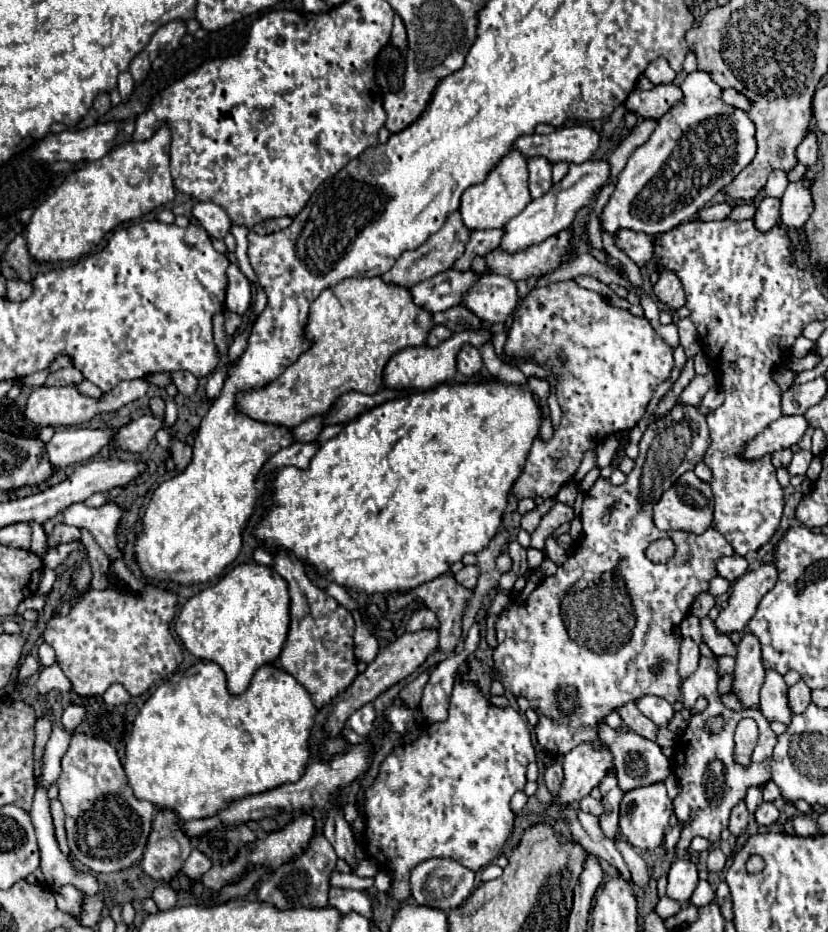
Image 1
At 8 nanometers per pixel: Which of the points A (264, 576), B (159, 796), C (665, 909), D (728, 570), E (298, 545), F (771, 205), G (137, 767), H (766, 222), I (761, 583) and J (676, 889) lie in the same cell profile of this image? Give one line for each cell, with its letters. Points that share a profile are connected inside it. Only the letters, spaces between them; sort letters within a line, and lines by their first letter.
A
B G
C
D
E
F H
I
J

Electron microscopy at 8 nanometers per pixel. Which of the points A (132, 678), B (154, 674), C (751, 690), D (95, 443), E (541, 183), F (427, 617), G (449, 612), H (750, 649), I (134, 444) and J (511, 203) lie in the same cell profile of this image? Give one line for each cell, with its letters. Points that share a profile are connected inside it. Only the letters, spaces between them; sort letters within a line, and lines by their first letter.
A B
C H
D
E
F
G
I
J

